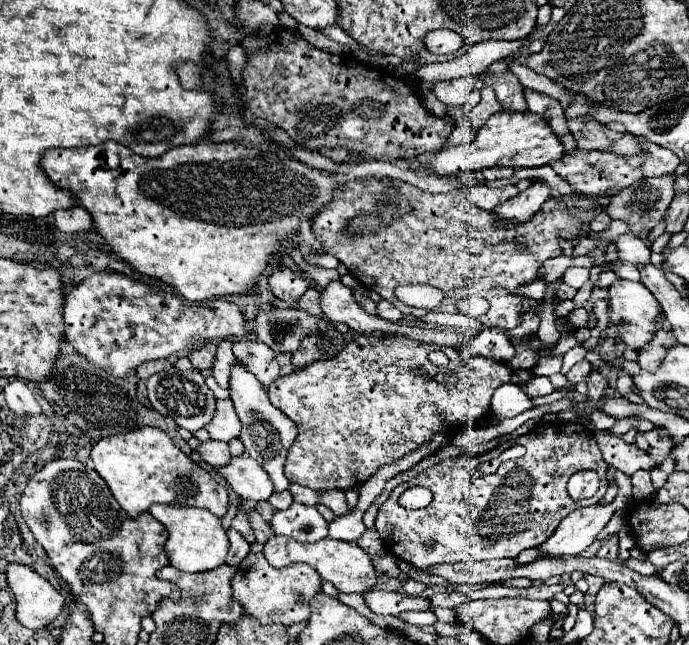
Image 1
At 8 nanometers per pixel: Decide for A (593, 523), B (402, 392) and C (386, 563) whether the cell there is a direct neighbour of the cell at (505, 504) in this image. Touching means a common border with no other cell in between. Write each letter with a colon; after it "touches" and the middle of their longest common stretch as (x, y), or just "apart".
A: touches (563, 519)
B: apart
C: touches (392, 553)

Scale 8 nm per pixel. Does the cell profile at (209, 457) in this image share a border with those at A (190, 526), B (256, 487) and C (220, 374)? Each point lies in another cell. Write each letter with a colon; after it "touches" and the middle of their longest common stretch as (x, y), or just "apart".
A: apart
B: touches (223, 465)
C: apart

